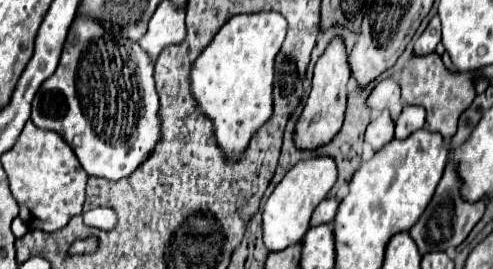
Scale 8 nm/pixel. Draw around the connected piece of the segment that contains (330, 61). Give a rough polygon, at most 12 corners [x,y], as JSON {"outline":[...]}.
{"outline":[[344,39],[314,67],[296,145],[316,149],[342,127],[350,75]]}

